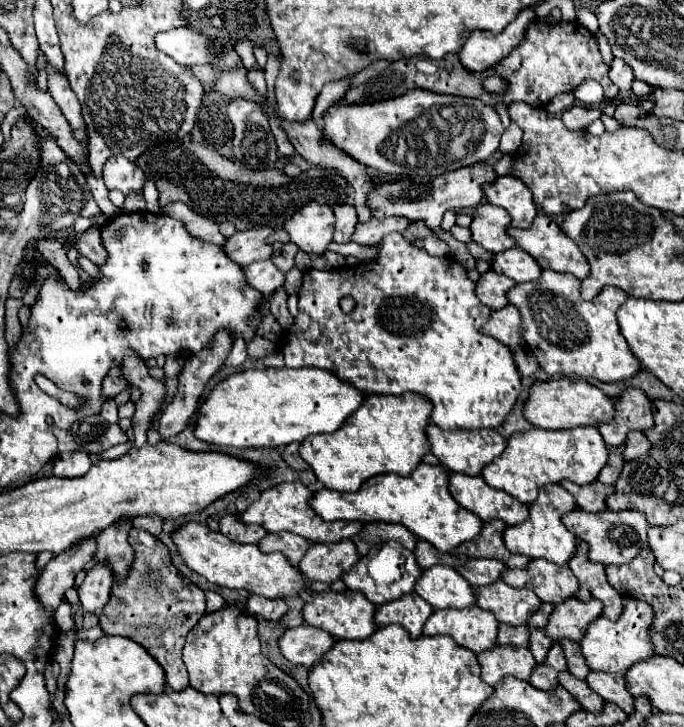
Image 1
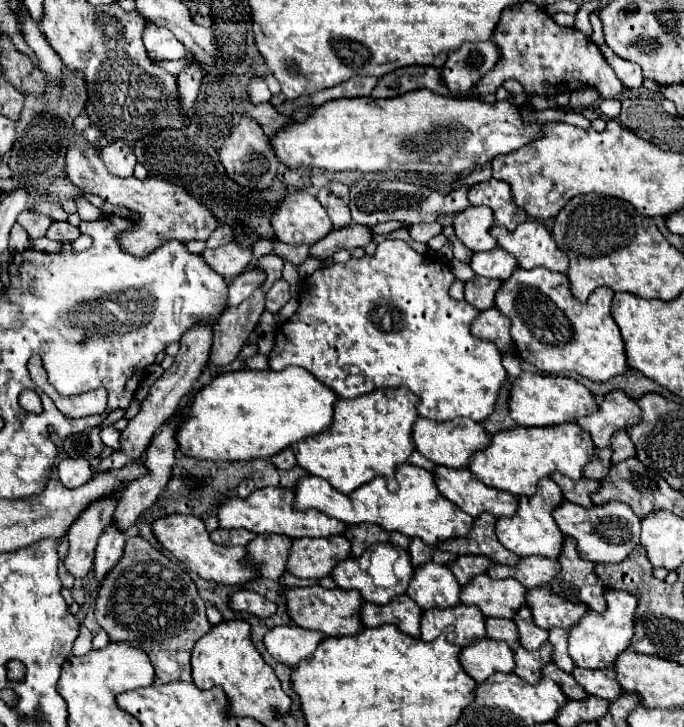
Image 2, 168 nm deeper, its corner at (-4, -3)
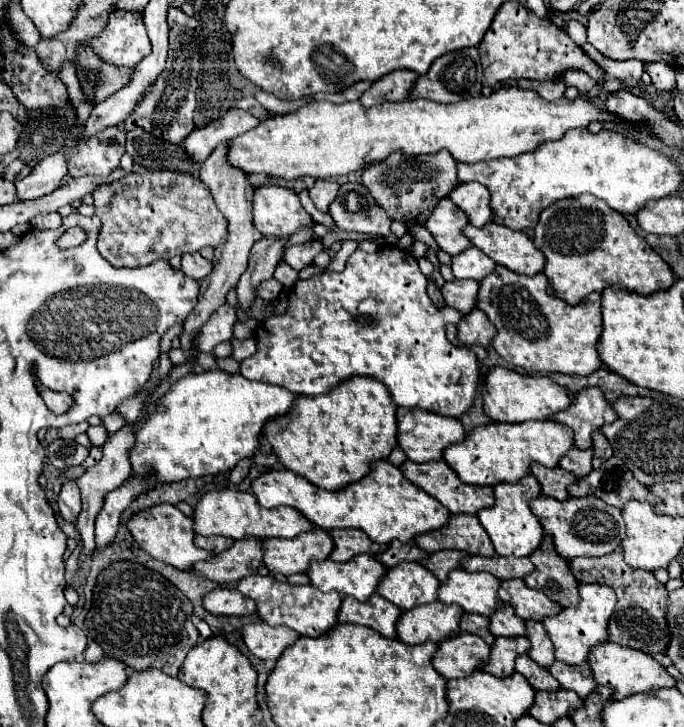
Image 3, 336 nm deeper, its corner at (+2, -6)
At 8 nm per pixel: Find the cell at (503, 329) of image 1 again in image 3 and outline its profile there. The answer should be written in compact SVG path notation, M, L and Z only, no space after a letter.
M475 308L473 312L469 312L459 324L457 324L457 338L461 344L465 346L483 346L489 348L497 330L493 328L491 320L485 316L485 312L481 312L479 308Z

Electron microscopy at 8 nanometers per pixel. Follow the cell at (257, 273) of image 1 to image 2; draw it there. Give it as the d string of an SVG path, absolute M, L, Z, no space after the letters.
M259 269L235 277L231 281L231 285L229 285L229 301L227 301L227 307L235 307L235 305L243 303L263 281L265 281L265 273L261 273Z

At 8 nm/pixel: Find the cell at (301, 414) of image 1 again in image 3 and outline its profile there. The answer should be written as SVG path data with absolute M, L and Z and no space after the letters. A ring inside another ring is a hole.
M223 370L189 374L177 380L157 404L157 412L149 416L145 424L139 424L137 442L131 452L133 476L119 490L105 496L105 506L95 520L97 548L101 550L115 540L121 512L143 490L189 476L199 478L227 472L241 460L253 460L261 450L263 426L273 418L287 416L297 398L299 394L289 392L279 384L247 380L241 374L229 374ZM149 466L155 468L155 474L151 480L143 480Z

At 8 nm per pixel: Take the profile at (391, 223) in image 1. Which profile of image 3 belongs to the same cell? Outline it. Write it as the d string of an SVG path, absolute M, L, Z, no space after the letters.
M313 240L309 244L297 244L297 246L291 246L285 254L285 262L289 266L293 266L297 272L311 266L313 264L313 258L317 254L323 252L323 242L321 240Z

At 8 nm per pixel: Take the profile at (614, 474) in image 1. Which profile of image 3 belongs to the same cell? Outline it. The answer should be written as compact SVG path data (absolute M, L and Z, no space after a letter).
M571 448L569 452L567 452L567 456L565 458L561 458L561 468L563 470L567 470L567 472L571 472L573 476L577 476L577 478L583 478L583 476L587 476L589 472L591 472L591 460L593 460L593 450L589 448L589 450L579 450L579 448Z

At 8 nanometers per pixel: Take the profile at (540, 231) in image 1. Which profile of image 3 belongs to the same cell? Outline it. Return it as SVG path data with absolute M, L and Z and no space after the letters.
M487 224L485 228L463 228L473 246L481 248L497 264L517 274L539 274L545 268L545 256L535 248L525 232L505 228L501 224Z

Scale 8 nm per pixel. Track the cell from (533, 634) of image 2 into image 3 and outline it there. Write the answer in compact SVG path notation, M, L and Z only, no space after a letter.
M499 602L497 612L491 616L491 626L489 630L493 632L493 636L505 636L505 638L515 638L515 636L525 636L525 622L521 618L517 618L515 610L511 608L511 604Z

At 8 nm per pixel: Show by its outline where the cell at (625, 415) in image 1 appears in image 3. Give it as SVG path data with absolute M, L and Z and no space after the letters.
M585 388L573 400L573 404L565 412L557 412L551 420L561 422L575 432L575 446L587 450L593 446L591 434L601 430L605 424L615 422L619 416L613 410L611 402L607 402L601 388Z

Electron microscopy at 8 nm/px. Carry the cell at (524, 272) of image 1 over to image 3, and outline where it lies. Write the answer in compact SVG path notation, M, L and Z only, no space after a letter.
M471 246L459 256L453 256L451 268L457 278L473 278L481 282L485 276L489 276L497 268L497 264L483 250Z

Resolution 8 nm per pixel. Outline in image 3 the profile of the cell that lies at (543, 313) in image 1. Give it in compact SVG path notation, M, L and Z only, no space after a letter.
M505 266L481 280L477 308L483 310L497 328L493 348L509 362L531 374L559 372L569 376L589 376L603 366L597 342L603 332L601 294L593 292L581 304L569 306L547 292L547 276L521 276Z

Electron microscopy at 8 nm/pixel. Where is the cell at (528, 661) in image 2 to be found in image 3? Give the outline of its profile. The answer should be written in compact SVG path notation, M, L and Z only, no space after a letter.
M525 636L519 638L497 638L493 646L493 656L485 666L485 672L505 678L515 674L515 658L529 652L529 640Z

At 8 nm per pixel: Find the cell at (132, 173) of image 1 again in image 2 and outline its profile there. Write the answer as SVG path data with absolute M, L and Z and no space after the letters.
M109 141L99 149L99 157L103 159L105 167L117 177L133 175L133 167L137 163L133 155L133 147L127 141Z

